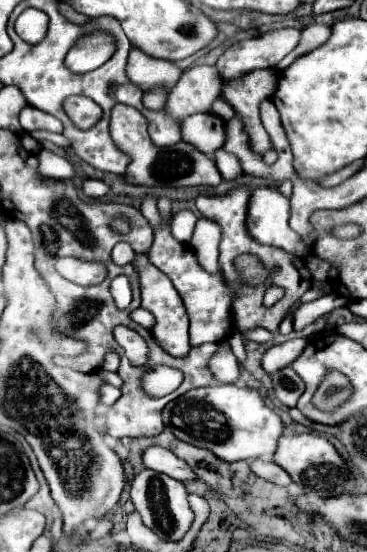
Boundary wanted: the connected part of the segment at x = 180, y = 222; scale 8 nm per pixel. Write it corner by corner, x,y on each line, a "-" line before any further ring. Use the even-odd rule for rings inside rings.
184,209
172,216
171,233
178,241
189,243
198,218
190,210

